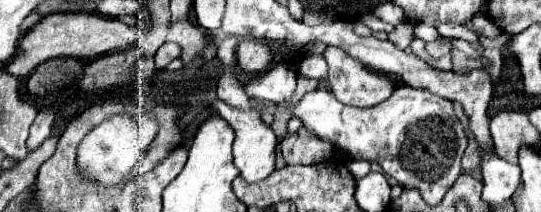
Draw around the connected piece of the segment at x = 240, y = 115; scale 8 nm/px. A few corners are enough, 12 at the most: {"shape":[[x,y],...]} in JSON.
{"shape":[[210,106],[232,126],[234,164],[250,184],[276,168],[276,136],[256,110]]}

